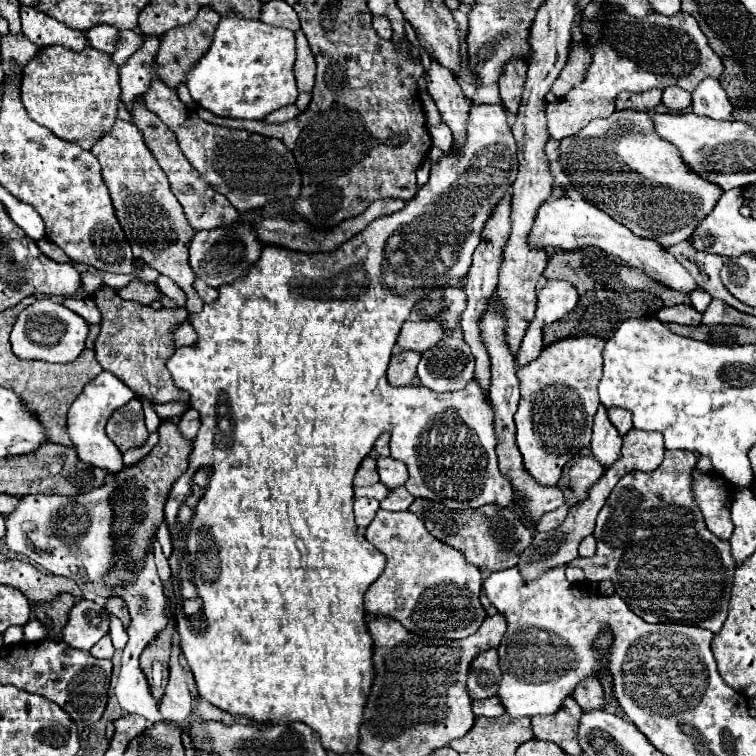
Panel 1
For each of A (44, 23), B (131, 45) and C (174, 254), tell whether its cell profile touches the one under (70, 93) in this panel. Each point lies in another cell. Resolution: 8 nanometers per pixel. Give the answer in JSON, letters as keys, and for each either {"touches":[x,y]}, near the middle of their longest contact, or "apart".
{"A":{"touches":[65,46]},"B":{"touches":[114,61]},"C":{"touches":[103,136]}}

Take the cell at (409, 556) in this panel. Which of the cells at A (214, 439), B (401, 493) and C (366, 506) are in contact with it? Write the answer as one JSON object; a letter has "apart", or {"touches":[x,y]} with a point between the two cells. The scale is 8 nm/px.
{"A":{"touches":[379,574]},"B":{"touches":[393,511]},"C":{"touches":[372,519]}}

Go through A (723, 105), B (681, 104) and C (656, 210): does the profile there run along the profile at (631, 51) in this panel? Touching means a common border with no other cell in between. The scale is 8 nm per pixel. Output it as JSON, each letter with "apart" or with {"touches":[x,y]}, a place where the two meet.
{"A":{"touches":[703,80]},"B":{"touches":[679,87]},"C":{"touches":[586,125]}}

